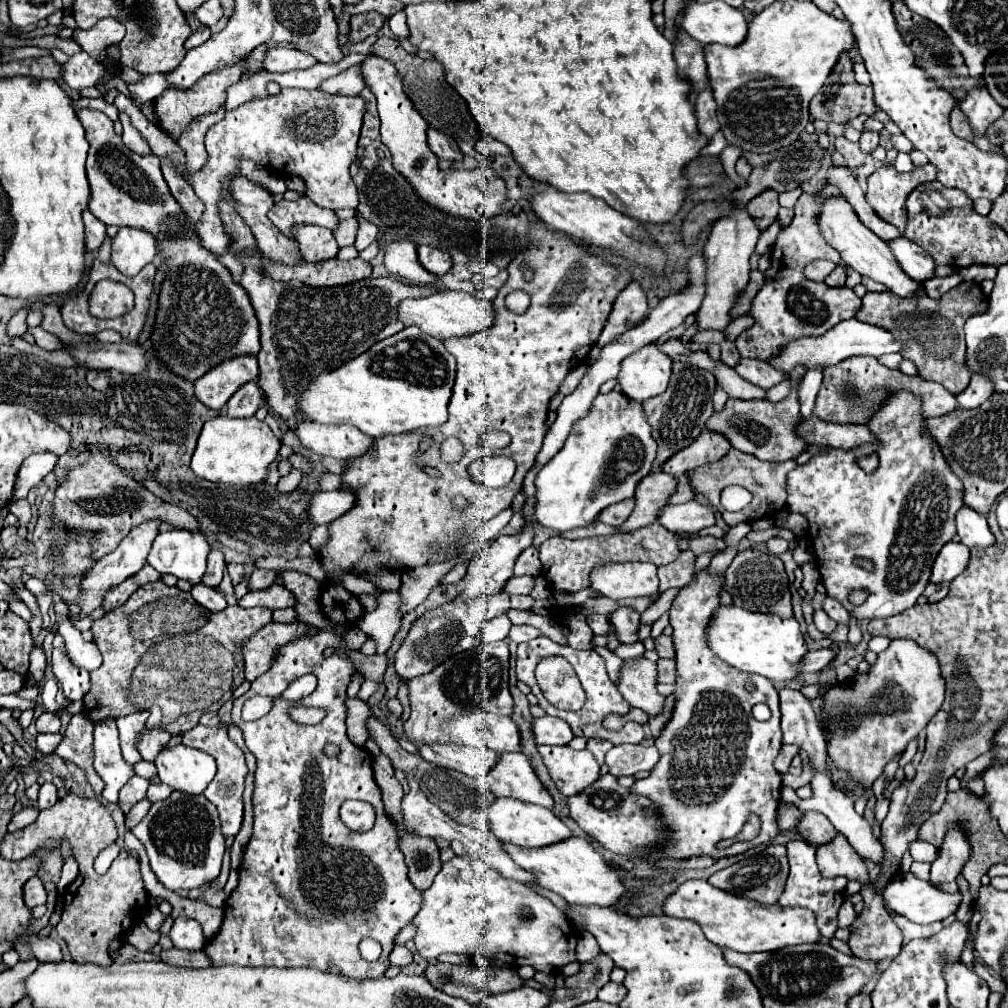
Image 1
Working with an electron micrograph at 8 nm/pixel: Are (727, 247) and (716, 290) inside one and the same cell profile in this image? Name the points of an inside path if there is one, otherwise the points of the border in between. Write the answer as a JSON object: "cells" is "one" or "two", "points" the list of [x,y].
{"cells":"one","points":[[724,270]]}

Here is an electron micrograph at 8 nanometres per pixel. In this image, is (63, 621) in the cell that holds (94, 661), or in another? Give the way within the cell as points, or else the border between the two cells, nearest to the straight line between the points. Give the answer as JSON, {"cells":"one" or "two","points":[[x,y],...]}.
{"cells":"one","points":[[76,647]]}

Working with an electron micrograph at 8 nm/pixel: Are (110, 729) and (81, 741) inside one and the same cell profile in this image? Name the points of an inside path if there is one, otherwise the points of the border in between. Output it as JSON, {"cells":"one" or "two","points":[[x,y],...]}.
{"cells":"two","points":[[94,724],[93,767],[97,775],[105,783],[105,788],[102,791],[101,797]]}

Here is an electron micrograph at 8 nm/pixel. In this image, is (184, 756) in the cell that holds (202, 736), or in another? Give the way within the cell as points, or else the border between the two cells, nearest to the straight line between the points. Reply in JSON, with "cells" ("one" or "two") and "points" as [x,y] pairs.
{"cells":"two","points":[[181,744],[204,751],[216,761],[215,778],[209,783],[204,794]]}

